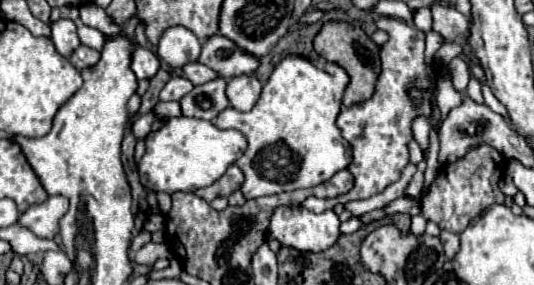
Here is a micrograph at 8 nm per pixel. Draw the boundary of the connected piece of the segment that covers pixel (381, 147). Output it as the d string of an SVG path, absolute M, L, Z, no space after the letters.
M380 18L376 26L384 32L388 32L388 42L380 48L380 76L376 82L374 96L370 100L364 100L362 104L354 104L350 108L342 108L338 114L336 126L340 128L344 140L350 142L354 158L348 170L354 176L354 188L338 198L322 200L316 196L310 196L302 202L304 208L310 212L324 212L328 208L334 208L338 202L346 204L350 200L364 200L378 192L382 192L386 186L396 182L400 178L402 168L408 164L408 142L412 140L412 122L416 116L430 116L432 114L432 102L428 96L424 96L422 104L414 104L414 100L408 96L410 88L420 88L422 94L436 94L434 76L442 70L438 62L426 64L424 58L424 34L414 28L406 26L406 22L396 18Z

